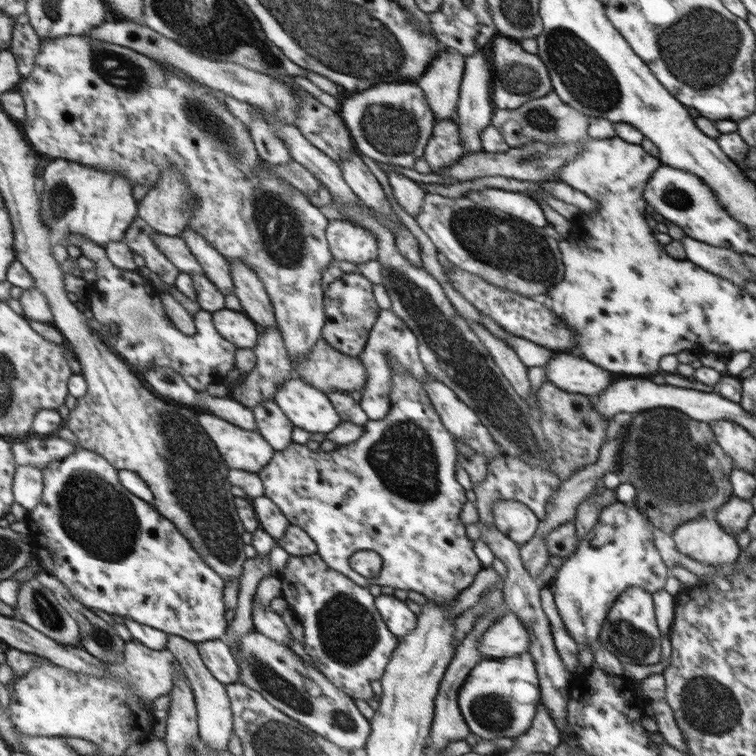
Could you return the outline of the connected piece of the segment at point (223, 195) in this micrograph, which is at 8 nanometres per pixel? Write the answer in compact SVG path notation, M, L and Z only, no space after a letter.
M71 35L68 37L58 38L58 39L42 39L42 53L38 55L37 63L35 66L34 73L30 76L26 76L25 80L21 83L22 88L18 88L17 90L22 90L22 92L32 92L32 94L24 94L25 101L28 102L28 120L26 120L26 124L23 123L23 126L26 126L25 134L34 148L43 155L48 155L52 158L56 159L66 159L68 161L80 162L85 164L86 166L94 166L99 168L100 170L105 170L106 172L115 172L116 174L125 174L136 186L138 184L145 184L150 187L150 190L153 187L156 187L159 182L161 182L161 178L163 172L165 170L169 170L171 166L177 166L179 171L185 176L185 181L187 185L193 190L193 193L196 195L197 198L197 211L189 224L189 228L196 228L200 234L203 234L207 237L207 239L224 255L229 258L229 260L241 260L246 264L250 265L250 268L253 268L261 277L264 282L266 282L266 287L268 288L268 293L270 293L271 299L275 304L275 308L277 310L277 317L279 320L279 328L283 332L283 337L285 338L287 347L291 352L291 359L293 360L294 366L297 366L297 362L300 359L303 359L307 354L313 351L313 348L317 346L319 340L322 339L324 335L324 326L325 323L328 322L328 316L326 316L325 312L325 293L322 289L322 274L328 270L329 266L333 264L333 253L332 250L329 248L328 243L328 226L329 220L326 219L326 216L320 212L318 206L314 206L312 204L312 200L307 198L304 195L304 191L301 191L299 188L296 188L294 185L291 185L288 181L285 181L282 177L278 175L274 176L273 172L271 171L271 162L267 161L266 159L260 156L258 152L258 148L256 148L256 142L254 142L254 135L253 129L250 128L242 119L239 119L230 108L230 105L223 100L220 100L217 96L214 96L212 93L204 90L204 88L198 88L197 86L192 86L192 84L188 84L186 80L182 80L182 78L178 78L174 72L170 72L167 68L164 68L164 64L161 61L157 61L152 57L148 57L144 53L138 52L136 49L132 49L130 47L124 47L114 43L108 43L104 41L100 41L98 39L90 39L90 37L86 36L78 36L78 35Z

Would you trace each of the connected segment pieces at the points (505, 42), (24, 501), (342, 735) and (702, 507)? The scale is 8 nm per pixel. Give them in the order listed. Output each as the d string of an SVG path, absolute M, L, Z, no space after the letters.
M497 35L489 45L494 66L494 104L500 109L515 109L525 102L546 96L553 91L546 66L537 54L522 49L520 42Z
M19 465L14 490L17 502L25 507L28 513L34 511L42 503L45 494L45 472L37 466Z
M254 629L244 636L241 653L242 682L250 685L250 688L258 689L272 704L340 748L355 750L367 746L372 721L358 711L353 697L339 689L329 677L307 663L290 646L280 644Z
M653 408L636 413L623 430L625 437L617 454L616 472L619 471L626 478L626 482L636 488L634 504L643 507L650 522L668 535L693 519L714 517L718 508L726 505L730 497L734 496L731 476L733 470L738 469L738 463L718 444L711 424L694 420L687 414L678 412L678 409Z

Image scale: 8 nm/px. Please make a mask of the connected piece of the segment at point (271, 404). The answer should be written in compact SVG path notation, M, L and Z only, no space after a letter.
M265 400L254 408L260 432L278 451L286 450L293 443L294 421L276 400Z

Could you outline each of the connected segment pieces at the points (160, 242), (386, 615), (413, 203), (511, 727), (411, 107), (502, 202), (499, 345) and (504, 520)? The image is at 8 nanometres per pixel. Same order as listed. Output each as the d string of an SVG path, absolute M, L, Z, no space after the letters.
M162 233L155 234L154 240L157 245L178 265L184 273L204 273L205 268L190 248L189 242L182 236L168 236Z
M381 594L377 598L377 609L388 630L401 641L417 628L416 614L394 595Z
M395 171L386 173L397 203L415 219L422 212L426 193L420 184Z
M529 652L521 655L480 661L469 671L458 693L459 707L469 729L479 738L498 740L499 738L516 738L533 724L539 704L543 702L540 689L540 676L533 656Z
M415 81L380 84L344 98L338 111L350 131L357 152L377 162L412 168L416 158L425 154L432 138L436 116L424 90Z
M486 188L468 191L465 196L478 207L504 211L534 226L545 227L549 224L538 203L524 193Z
M469 318L464 320L486 345L501 371L512 382L513 388L523 398L531 398L532 388L528 379L528 367L519 359L517 352L506 342L494 337L482 323Z
M504 501L492 512L495 528L521 546L528 542L538 529L536 514L517 501Z

